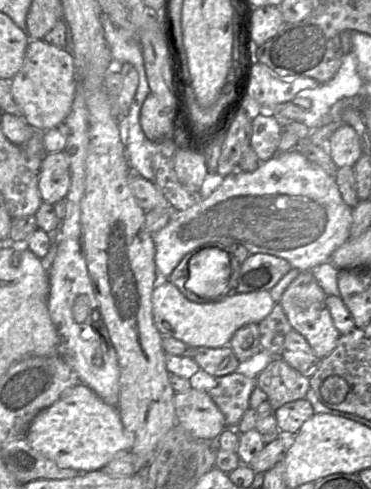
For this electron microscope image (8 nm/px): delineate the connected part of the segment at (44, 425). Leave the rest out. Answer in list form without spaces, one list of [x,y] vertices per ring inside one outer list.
[[[82,383],[66,390],[58,401],[40,412],[29,425],[25,438],[60,467],[86,473],[102,470],[118,455],[130,452],[134,445],[134,435],[125,429],[118,407],[107,404]]]

